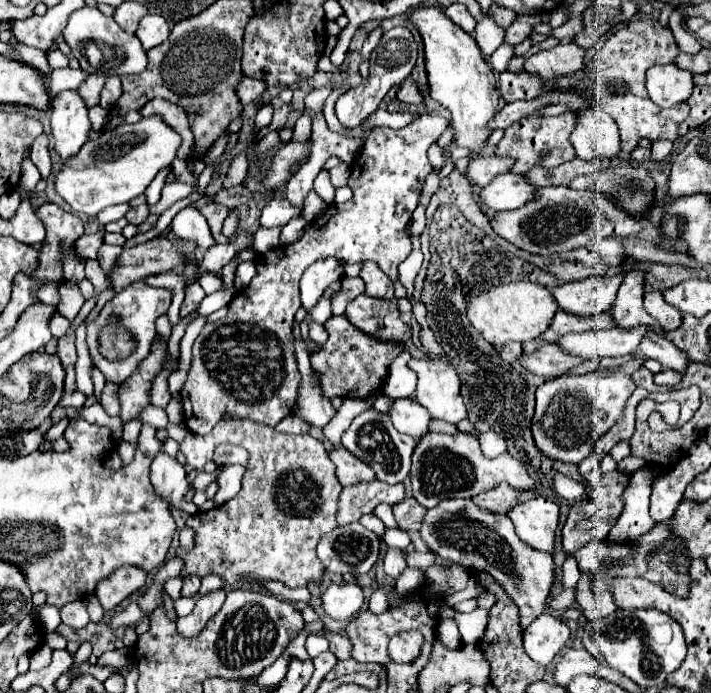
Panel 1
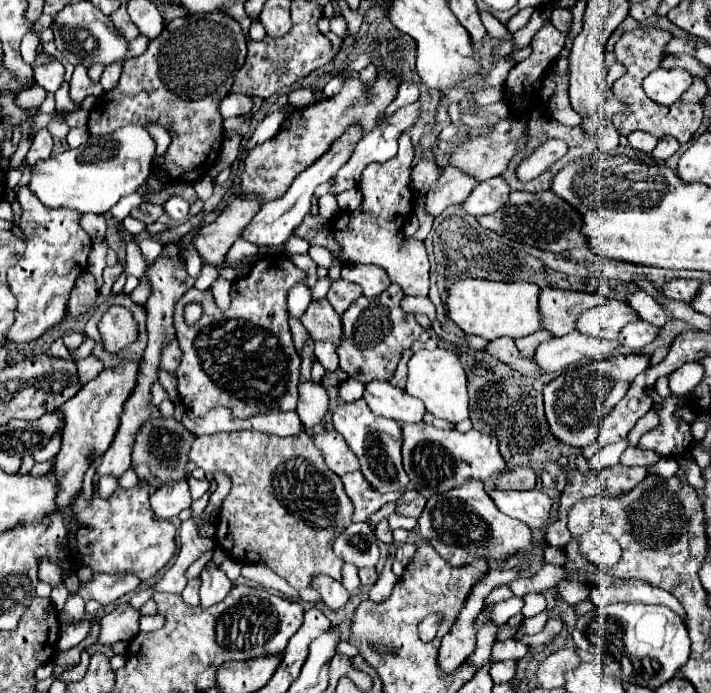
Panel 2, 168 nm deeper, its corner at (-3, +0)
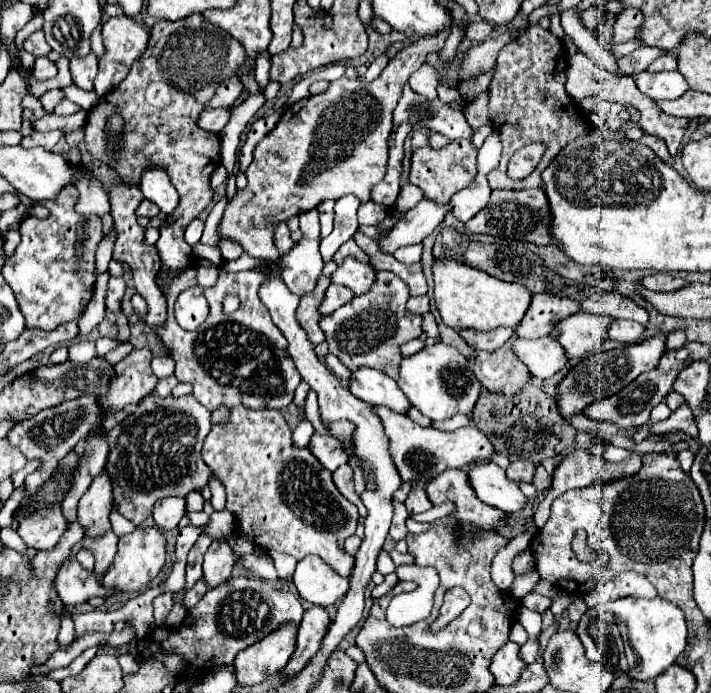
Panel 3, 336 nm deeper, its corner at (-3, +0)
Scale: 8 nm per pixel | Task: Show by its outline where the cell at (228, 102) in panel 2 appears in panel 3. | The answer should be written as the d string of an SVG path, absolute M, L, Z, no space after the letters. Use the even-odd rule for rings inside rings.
M218 107L218 109L214 109L214 111L202 111L202 115L200 115L200 119L198 119L198 125L202 127L202 129L206 129L206 131L214 131L214 133L220 133L224 127L226 127L226 123L228 123L228 119L230 119L230 107Z

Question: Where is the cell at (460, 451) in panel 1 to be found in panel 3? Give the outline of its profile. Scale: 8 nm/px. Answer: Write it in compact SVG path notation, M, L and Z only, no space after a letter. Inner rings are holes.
M374 407L374 411L382 419L384 431L390 437L390 455L404 481L424 485L434 479L434 475L440 475L446 469L470 467L476 461L490 459L494 453L494 445L490 443L490 439L486 439L486 435L482 435L482 431L478 431L474 425L456 431L440 431L434 427L420 427L412 423L408 415L394 413L386 407Z

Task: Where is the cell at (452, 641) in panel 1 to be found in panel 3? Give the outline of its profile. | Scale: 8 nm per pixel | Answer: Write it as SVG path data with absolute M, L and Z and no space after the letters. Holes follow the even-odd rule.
M526 549L526 551L518 553L516 559L514 559L514 565L512 565L512 567L516 569L516 575L524 575L524 573L536 571L536 557L534 557L532 549Z

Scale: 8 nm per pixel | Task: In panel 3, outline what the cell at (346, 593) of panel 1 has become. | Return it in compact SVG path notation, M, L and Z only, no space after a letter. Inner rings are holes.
M310 555L296 565L294 585L304 601L320 607L330 607L346 595L348 579L340 577L322 559Z

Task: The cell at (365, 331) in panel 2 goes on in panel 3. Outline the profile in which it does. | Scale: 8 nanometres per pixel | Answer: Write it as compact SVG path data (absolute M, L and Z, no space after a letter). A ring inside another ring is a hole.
M378 271L376 281L368 293L354 297L332 315L320 319L320 327L326 333L330 353L336 355L350 371L356 371L360 367L372 367L392 379L398 379L402 361L400 345L420 337L422 333L422 317L416 317L406 309L408 297L408 287L402 279L398 279L390 271Z

